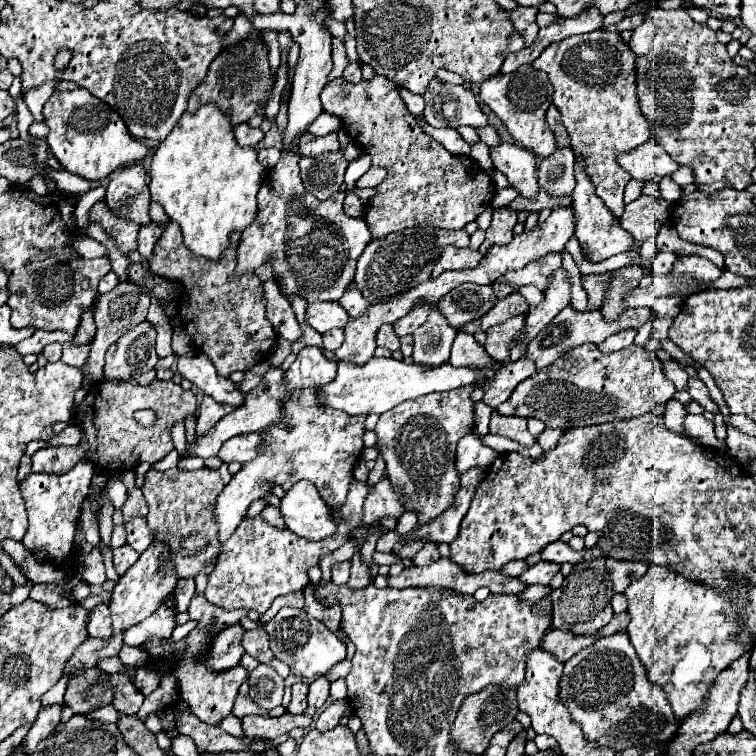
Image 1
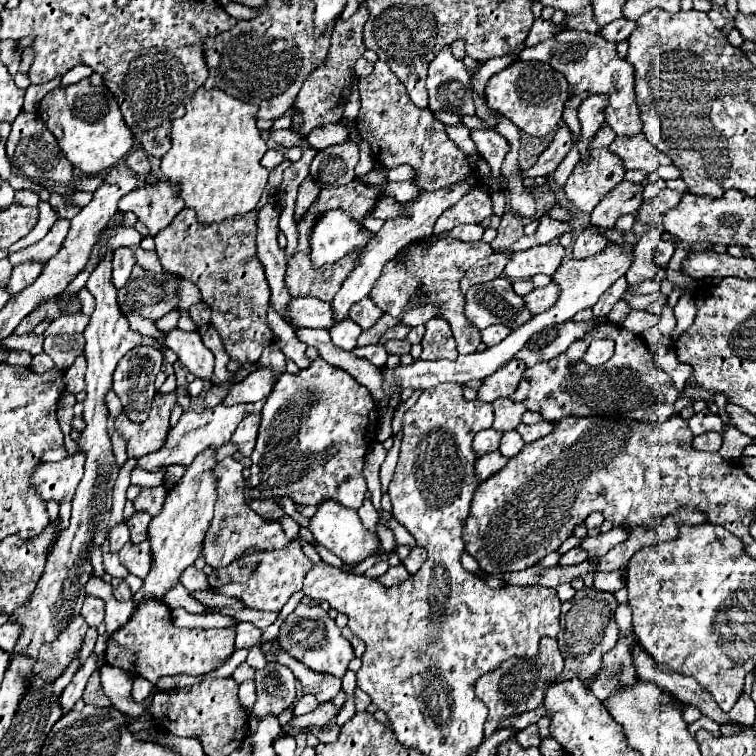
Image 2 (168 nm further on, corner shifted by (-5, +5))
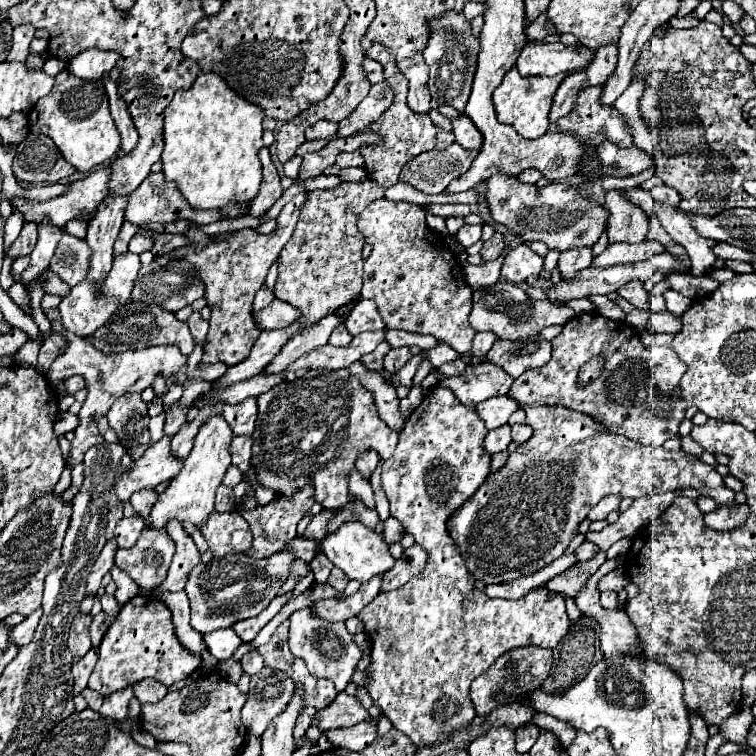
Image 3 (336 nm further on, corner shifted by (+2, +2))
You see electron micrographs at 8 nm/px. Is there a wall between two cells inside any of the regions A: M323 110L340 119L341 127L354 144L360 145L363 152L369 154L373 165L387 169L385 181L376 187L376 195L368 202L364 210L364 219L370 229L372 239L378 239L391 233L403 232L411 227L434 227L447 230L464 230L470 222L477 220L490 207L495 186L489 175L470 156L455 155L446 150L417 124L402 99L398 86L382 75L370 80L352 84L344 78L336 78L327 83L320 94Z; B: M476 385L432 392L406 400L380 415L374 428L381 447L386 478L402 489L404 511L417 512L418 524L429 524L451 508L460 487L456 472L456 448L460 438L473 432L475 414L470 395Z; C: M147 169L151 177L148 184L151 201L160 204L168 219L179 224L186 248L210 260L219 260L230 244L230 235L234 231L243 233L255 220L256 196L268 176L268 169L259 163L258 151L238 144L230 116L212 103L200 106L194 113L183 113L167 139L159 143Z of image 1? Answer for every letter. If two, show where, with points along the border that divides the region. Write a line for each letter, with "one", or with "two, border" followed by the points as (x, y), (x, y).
A: one
B: one
C: one

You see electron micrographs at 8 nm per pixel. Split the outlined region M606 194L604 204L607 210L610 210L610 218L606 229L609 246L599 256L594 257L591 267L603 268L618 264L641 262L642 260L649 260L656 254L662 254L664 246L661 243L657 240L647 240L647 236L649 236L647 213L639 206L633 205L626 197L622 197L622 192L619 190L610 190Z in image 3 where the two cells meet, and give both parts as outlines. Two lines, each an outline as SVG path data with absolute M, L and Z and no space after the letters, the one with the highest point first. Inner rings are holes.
M619 190L606 192L605 206L610 210L606 229L609 244L641 243L649 236L647 213L633 205Z
M645 240L641 243L609 244L605 251L594 257L592 268L603 268L618 264L629 264L649 260L656 254L662 254L664 246L657 240Z

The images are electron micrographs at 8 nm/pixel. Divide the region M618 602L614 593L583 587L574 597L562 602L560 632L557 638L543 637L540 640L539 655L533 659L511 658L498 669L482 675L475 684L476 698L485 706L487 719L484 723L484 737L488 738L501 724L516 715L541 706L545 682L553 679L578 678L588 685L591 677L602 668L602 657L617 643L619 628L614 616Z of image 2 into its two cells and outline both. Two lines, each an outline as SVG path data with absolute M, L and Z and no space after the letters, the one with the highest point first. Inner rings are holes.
M594 586L583 587L576 591L572 599L562 602L557 640L565 664L558 679L578 678L588 685L591 677L602 668L602 657L617 643L619 628L614 612L618 604L614 593L595 589Z
M543 637L540 640L539 655L533 659L511 658L498 669L482 675L475 684L476 698L485 706L487 719L484 723L484 737L488 738L494 731L501 728L501 724L509 718L515 718L516 715L522 715L526 711L541 706L541 700L544 697L545 682L551 682L562 674L564 670L564 656L560 651L557 638Z

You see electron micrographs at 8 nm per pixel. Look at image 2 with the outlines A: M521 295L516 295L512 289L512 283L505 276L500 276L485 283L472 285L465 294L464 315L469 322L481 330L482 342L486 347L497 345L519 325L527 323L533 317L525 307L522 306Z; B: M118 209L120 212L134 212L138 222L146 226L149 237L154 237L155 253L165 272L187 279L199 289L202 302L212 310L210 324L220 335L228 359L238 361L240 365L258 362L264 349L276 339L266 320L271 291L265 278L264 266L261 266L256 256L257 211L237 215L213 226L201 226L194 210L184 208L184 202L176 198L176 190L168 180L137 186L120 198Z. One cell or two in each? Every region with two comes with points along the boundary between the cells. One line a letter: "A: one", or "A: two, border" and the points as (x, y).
A: two, border (481, 330), (495, 323), (503, 323), (512, 330)
B: two, border (183, 208), (169, 223), (154, 237)

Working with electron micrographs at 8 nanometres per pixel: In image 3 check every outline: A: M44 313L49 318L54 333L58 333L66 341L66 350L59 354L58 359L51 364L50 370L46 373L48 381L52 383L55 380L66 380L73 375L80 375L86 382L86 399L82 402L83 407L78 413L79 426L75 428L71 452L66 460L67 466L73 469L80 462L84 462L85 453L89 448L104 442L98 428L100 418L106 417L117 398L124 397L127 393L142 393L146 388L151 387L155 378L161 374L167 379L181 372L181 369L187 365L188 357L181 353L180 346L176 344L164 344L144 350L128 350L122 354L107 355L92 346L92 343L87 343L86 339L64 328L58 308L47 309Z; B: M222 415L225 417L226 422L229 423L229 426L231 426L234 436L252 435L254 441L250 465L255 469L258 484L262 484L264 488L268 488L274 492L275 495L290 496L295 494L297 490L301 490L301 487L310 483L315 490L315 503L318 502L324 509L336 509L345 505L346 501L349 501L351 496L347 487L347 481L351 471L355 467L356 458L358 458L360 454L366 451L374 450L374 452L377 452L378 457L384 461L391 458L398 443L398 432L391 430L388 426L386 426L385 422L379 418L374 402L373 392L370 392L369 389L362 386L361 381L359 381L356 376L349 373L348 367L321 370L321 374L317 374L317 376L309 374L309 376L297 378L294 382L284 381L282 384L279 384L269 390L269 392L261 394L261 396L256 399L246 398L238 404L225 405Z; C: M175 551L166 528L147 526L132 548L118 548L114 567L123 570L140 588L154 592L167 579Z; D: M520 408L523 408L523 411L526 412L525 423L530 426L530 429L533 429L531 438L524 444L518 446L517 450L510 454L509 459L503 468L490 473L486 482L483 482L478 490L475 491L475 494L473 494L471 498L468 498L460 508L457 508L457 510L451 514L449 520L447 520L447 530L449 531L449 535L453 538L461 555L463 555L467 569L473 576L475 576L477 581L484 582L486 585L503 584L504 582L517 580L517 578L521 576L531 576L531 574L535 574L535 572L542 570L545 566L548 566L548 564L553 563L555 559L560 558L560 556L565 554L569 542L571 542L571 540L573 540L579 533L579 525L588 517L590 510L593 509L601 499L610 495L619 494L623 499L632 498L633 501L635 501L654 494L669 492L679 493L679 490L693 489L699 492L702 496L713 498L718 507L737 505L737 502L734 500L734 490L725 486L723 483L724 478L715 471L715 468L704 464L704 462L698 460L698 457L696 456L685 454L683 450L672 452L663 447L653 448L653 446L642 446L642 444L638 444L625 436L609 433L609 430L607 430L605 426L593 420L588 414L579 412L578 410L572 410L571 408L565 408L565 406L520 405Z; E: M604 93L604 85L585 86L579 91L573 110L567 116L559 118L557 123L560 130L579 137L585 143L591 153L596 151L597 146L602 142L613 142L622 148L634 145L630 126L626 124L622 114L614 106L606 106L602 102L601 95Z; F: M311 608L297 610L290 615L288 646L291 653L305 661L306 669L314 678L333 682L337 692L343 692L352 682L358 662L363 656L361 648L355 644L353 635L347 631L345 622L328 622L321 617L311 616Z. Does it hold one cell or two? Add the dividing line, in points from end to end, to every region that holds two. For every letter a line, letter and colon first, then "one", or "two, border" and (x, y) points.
A: one
B: two, border (256, 398), (257, 417), (252, 434)
C: one
D: one
E: one
F: one

